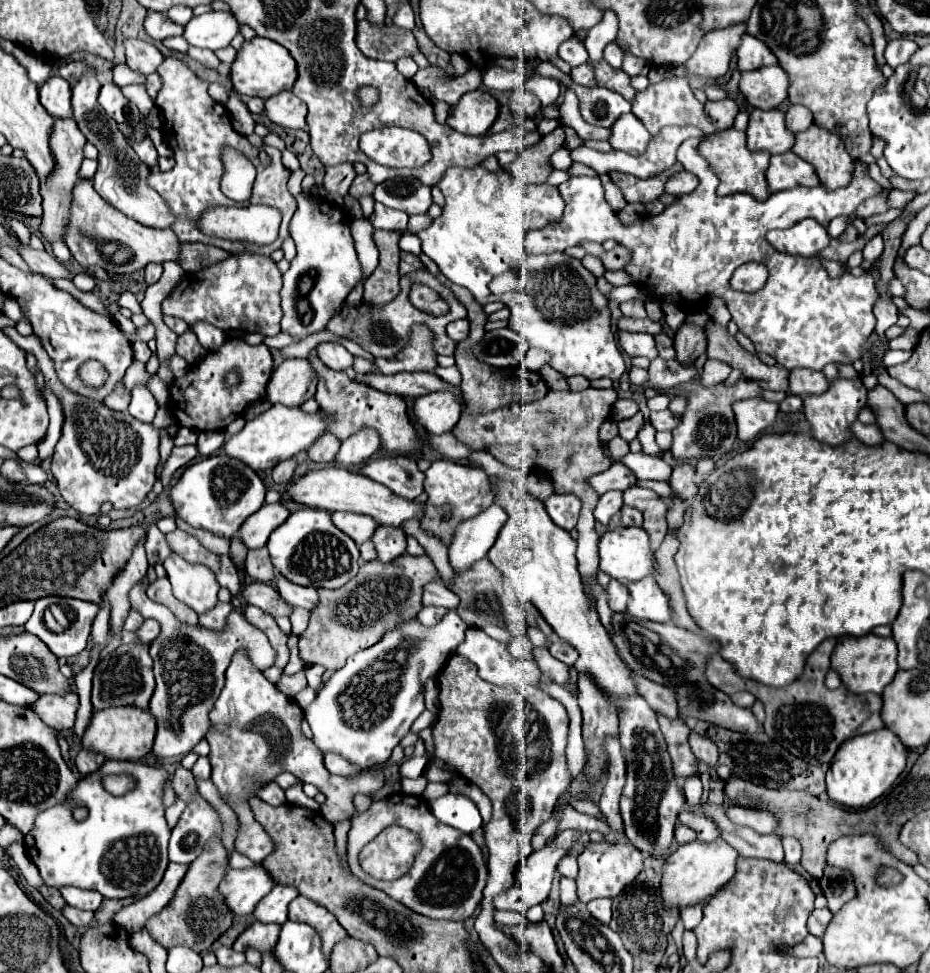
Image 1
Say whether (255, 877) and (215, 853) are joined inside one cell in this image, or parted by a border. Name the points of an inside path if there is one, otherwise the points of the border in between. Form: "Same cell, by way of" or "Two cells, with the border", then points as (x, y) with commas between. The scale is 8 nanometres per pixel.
Two cells, with the border (229, 868), (226, 870), (224, 879), (221, 879), (217, 889), (221, 897), (223, 897), (225, 905), (227, 905), (229, 911), (234, 916)

